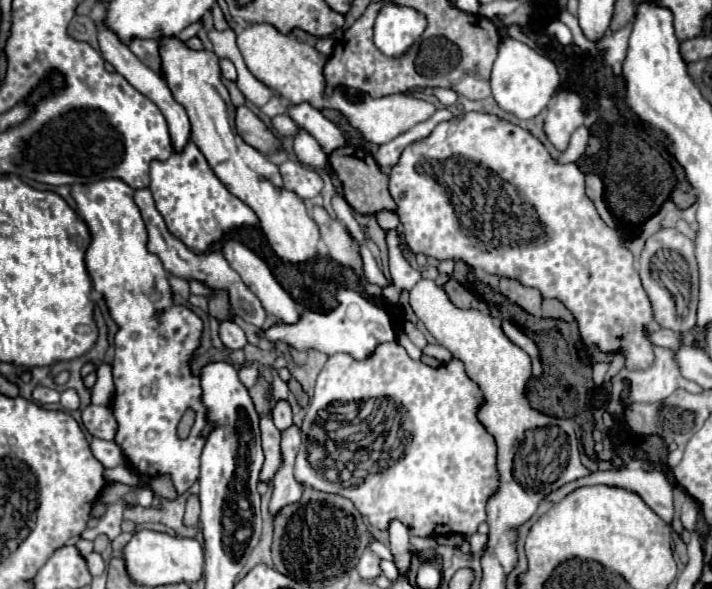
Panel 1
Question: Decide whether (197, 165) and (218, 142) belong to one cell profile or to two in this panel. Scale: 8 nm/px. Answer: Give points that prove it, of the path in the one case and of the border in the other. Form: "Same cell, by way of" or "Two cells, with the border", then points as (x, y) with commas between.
Two cells, with the border (190, 141), (193, 141), (195, 146), (205, 155), (209, 166), (221, 179), (221, 182), (237, 198), (243, 200), (258, 217)

